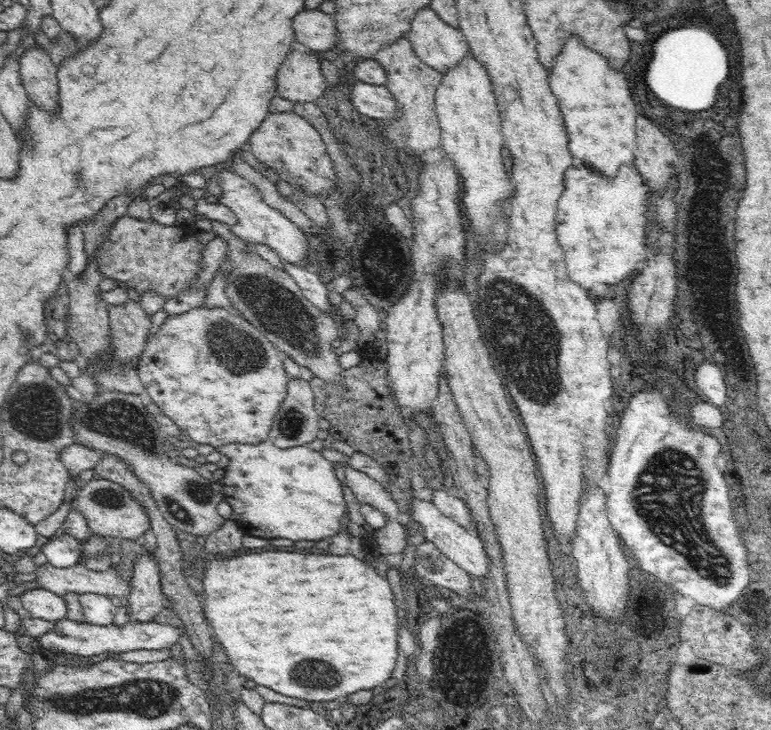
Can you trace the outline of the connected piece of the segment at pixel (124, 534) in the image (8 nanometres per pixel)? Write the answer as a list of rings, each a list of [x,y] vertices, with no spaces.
[[[75,496],[73,503],[77,504],[74,510],[84,515],[92,534],[117,541],[140,540],[142,534],[151,527],[146,510],[138,502],[122,504],[120,508],[108,508],[94,500]]]

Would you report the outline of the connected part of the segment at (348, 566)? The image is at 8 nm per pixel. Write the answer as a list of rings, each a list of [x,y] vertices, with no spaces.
[[[262,552],[262,554],[246,554],[230,560],[220,560],[208,558],[206,560],[203,587],[204,587],[204,606],[203,614],[207,624],[214,630],[214,638],[220,642],[224,652],[230,656],[230,662],[234,665],[235,671],[246,677],[247,680],[254,681],[258,686],[271,689],[275,693],[290,698],[302,698],[312,702],[326,702],[334,700],[339,696],[351,695],[360,690],[372,690],[381,687],[383,683],[392,676],[396,658],[399,654],[398,642],[396,642],[396,628],[398,628],[398,608],[392,600],[392,588],[388,580],[378,576],[378,572],[354,558],[354,555],[348,556],[328,556],[328,554],[294,554],[294,552]]]

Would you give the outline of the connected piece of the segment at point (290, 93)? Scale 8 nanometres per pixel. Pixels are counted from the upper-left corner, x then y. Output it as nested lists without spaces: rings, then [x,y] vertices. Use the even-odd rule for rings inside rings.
[[[292,52],[282,62],[276,78],[277,95],[296,103],[314,103],[321,97],[328,82],[320,72],[320,62],[314,54]]]

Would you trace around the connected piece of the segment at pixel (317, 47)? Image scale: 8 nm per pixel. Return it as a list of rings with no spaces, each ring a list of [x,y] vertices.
[[[304,10],[294,18],[296,40],[315,51],[328,51],[336,43],[336,27],[333,15],[321,10]]]

